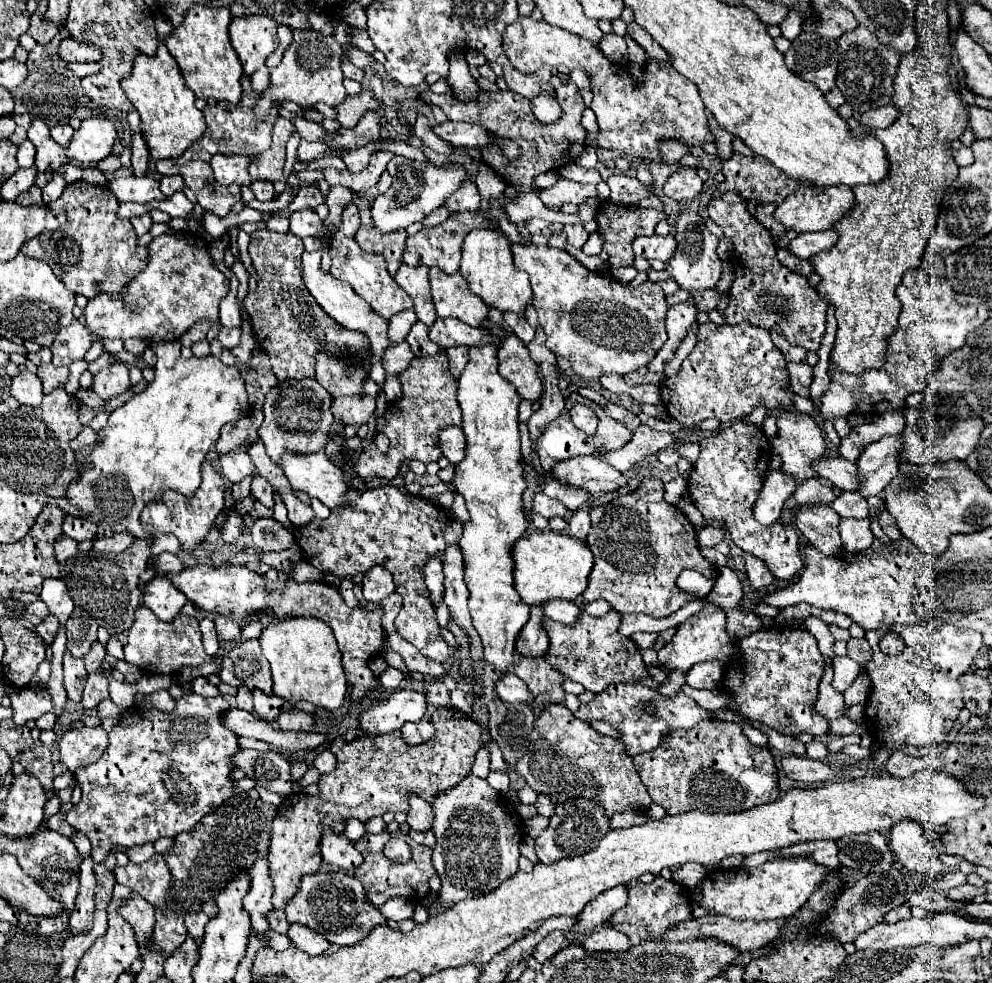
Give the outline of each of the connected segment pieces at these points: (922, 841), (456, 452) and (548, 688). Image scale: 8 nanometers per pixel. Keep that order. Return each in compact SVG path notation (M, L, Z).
M914 820L896 822L896 826L890 828L890 848L902 866L912 872L938 874L944 870L944 864L938 856L934 856L920 824Z
M446 428L446 430L442 430L442 434L440 434L440 448L442 448L442 454L456 466L458 462L462 462L464 450L466 450L464 432L460 428Z
M546 654L538 658L524 656L518 666L514 666L514 674L530 686L534 696L538 696L540 692L550 692L550 702L564 704L566 692L562 688L562 682L566 680L566 676L560 674L560 670L554 670L554 666L550 666Z

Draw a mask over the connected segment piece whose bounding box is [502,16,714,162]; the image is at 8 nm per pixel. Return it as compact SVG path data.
M518 16L516 22L506 26L502 40L504 54L510 64L520 72L534 72L542 66L554 68L582 68L592 78L594 100L590 108L594 110L600 126L598 138L592 142L586 138L586 146L602 146L624 152L630 158L646 158L650 162L660 162L658 142L666 138L682 138L692 146L702 142L712 142L714 136L708 132L704 104L698 96L698 88L688 82L672 66L662 68L658 62L650 62L644 72L644 82L640 88L632 86L626 66L612 64L606 60L598 46L578 38L566 30L554 28L544 20L534 20L530 16Z

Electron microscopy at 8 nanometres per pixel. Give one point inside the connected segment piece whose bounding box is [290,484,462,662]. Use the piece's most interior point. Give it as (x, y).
(386, 527)

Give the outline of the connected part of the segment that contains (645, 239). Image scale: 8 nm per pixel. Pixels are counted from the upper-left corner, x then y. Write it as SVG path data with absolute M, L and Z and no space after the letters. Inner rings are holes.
M652 234L652 236L638 236L634 242L632 242L632 248L634 248L634 254L636 256L642 256L646 260L654 260L654 258L660 258L664 262L668 262L674 254L674 248L676 248L676 240L672 234L668 236L658 236L658 234Z

